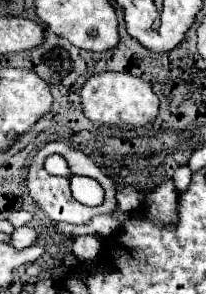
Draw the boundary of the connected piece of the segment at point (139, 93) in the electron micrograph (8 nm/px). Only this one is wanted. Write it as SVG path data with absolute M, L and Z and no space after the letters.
M99 72L93 74L81 88L81 104L83 112L89 120L101 126L143 126L149 124L157 116L159 100L151 90L151 84L133 76L129 72Z

